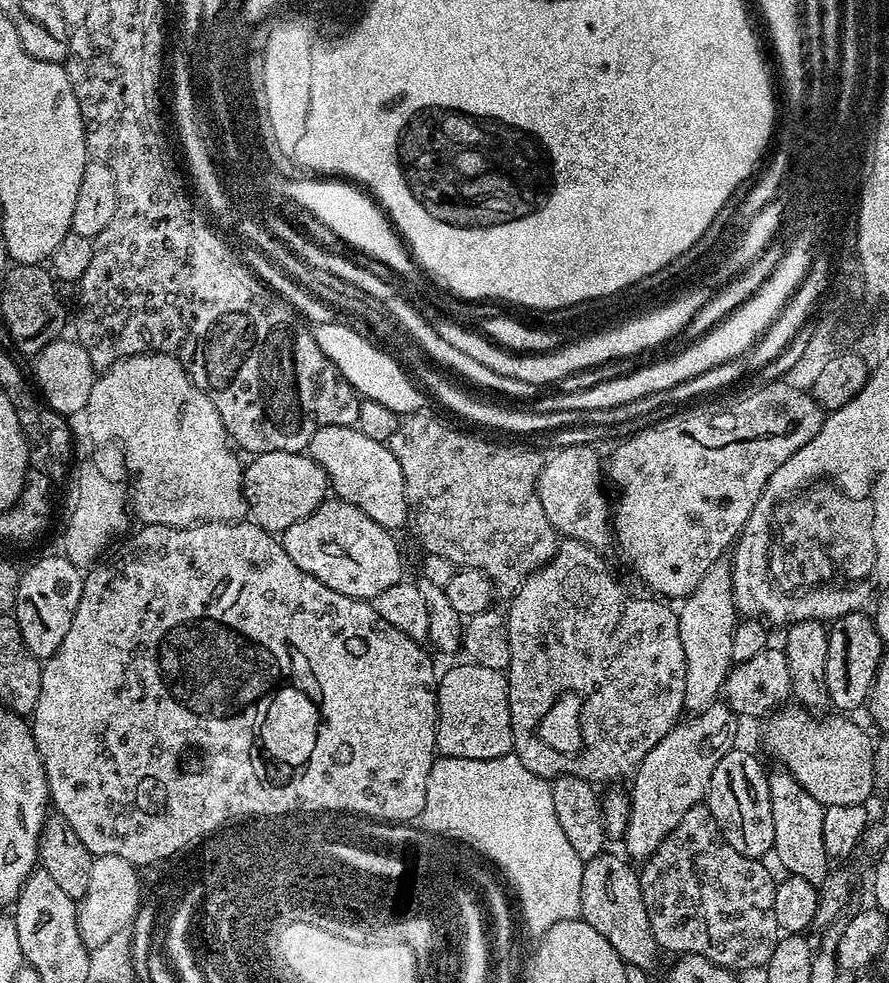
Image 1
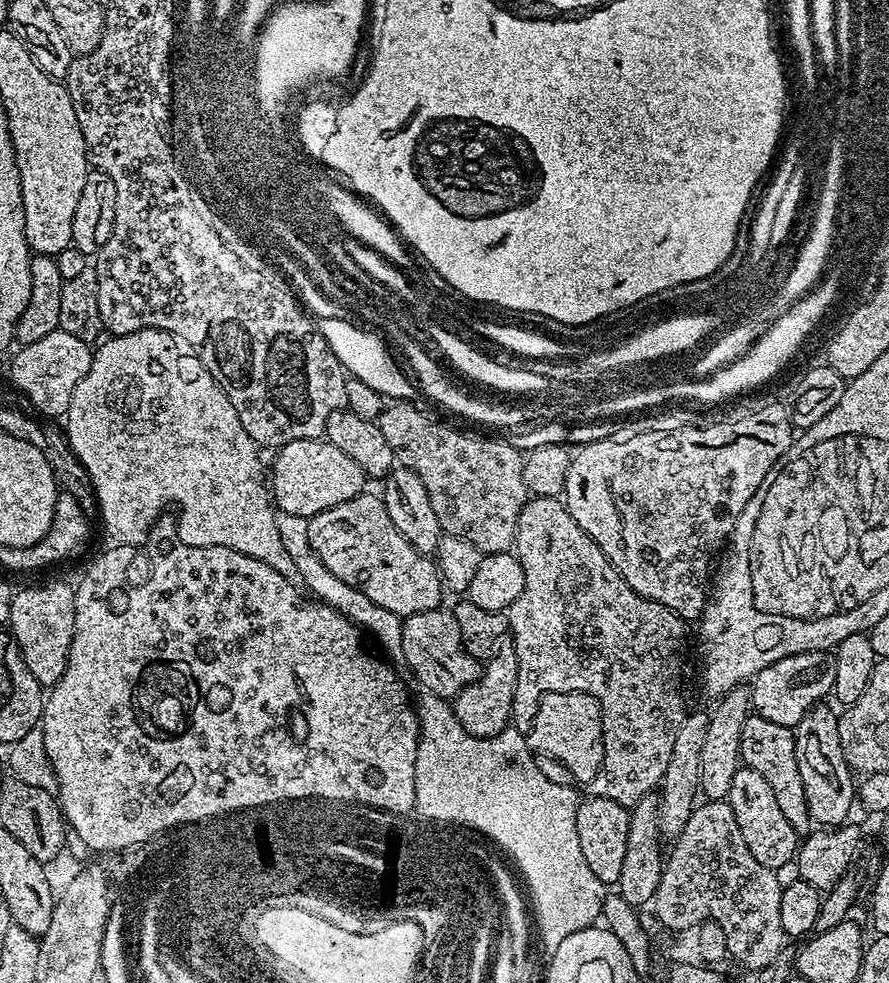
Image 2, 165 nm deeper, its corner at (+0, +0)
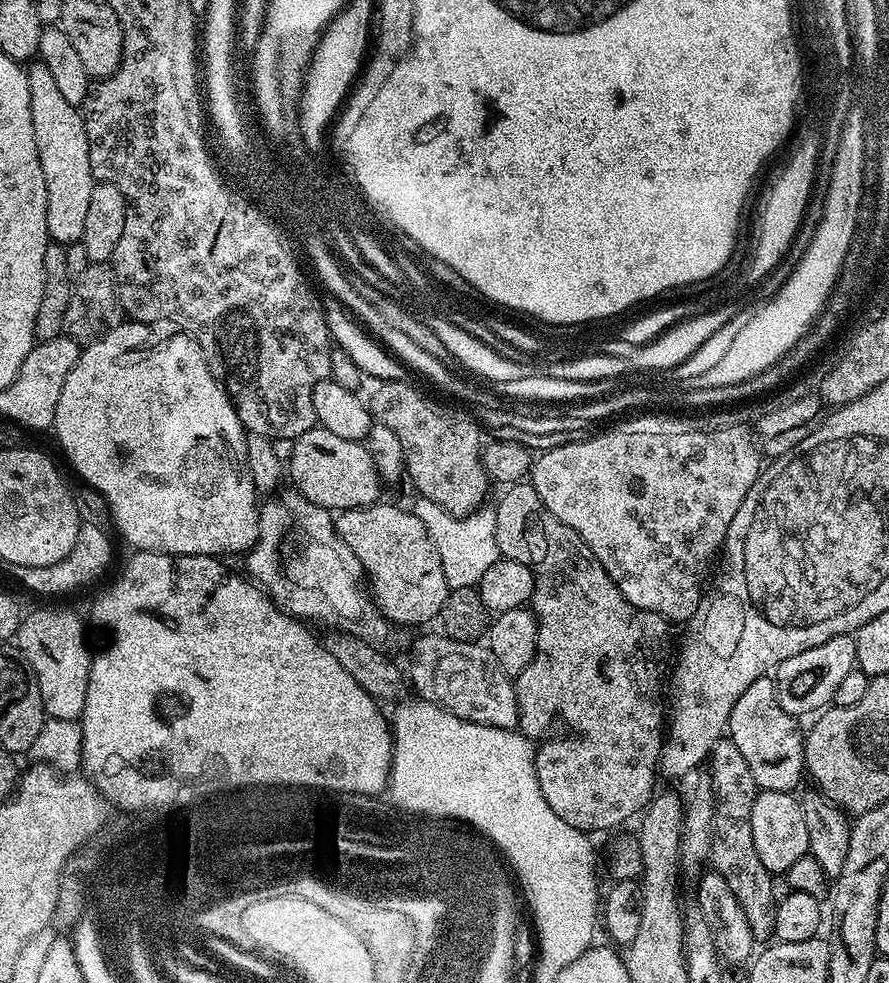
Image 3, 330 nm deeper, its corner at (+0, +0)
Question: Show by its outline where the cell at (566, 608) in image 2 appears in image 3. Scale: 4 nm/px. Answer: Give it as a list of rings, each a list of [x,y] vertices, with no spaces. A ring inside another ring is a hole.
[[[531,483],[514,484],[505,487],[503,492],[504,497],[498,502],[495,501],[494,504],[498,550],[503,559],[522,562],[522,566],[526,566],[536,575],[536,585],[530,607],[536,613],[538,642],[530,666],[526,666],[526,670],[522,670],[514,680],[516,697],[518,698],[518,714],[520,715],[518,728],[525,734],[532,734],[532,731],[539,724],[548,724],[555,716],[561,716],[576,731],[576,740],[552,740],[549,744],[539,745],[536,748],[538,786],[542,790],[546,802],[550,802],[550,810],[554,810],[554,814],[558,814],[558,818],[562,818],[562,822],[574,826],[580,832],[589,834],[604,832],[607,828],[618,827],[623,820],[630,819],[636,811],[639,813],[654,796],[652,787],[655,786],[656,780],[658,781],[660,751],[664,745],[664,733],[666,731],[666,668],[664,672],[664,663],[667,660],[669,663],[670,660],[670,652],[668,656],[668,647],[672,644],[672,636],[668,633],[670,624],[663,616],[654,614],[650,610],[642,610],[638,606],[626,602],[622,590],[618,590],[618,586],[610,578],[610,574],[606,574],[602,562],[598,562],[598,558],[594,558],[588,543],[573,528],[566,526],[558,518],[554,518],[554,514],[550,514],[550,510],[546,510],[542,498],[538,498],[538,494],[532,489]]]

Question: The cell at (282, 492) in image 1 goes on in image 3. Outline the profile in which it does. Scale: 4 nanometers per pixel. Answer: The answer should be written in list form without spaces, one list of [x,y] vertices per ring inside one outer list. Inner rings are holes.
[[[314,426],[310,430],[306,430],[306,434],[291,441],[290,448],[292,448],[292,453],[286,456],[287,475],[296,491],[301,492],[306,498],[310,498],[310,502],[329,510],[343,510],[346,508],[365,508],[381,499],[382,479],[374,458],[368,452],[367,443],[341,438],[330,434],[330,430]]]

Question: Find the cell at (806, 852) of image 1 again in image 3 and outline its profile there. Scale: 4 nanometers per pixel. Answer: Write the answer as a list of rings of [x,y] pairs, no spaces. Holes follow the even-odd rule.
[[[763,676],[750,686],[734,702],[734,710],[730,710],[727,735],[738,750],[742,750],[742,758],[746,758],[746,766],[750,766],[750,774],[754,774],[757,789],[765,792],[795,793],[800,784],[800,775],[805,775],[804,766],[804,732],[799,728],[797,717],[786,714],[776,697],[775,679]]]

